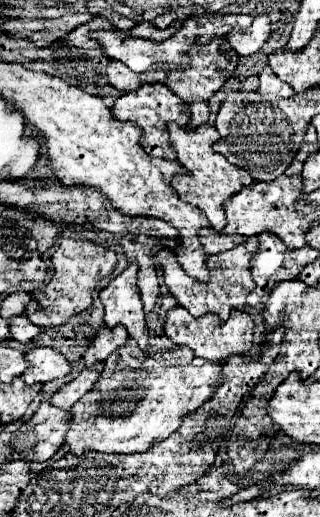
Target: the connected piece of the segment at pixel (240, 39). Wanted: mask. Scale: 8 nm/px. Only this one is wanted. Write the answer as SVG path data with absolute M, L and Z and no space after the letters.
M257 16L251 24L251 28L247 32L231 32L231 36L227 36L227 42L231 44L231 48L239 54L239 56L251 56L257 50L263 48L263 44L271 38L271 22L269 18Z

